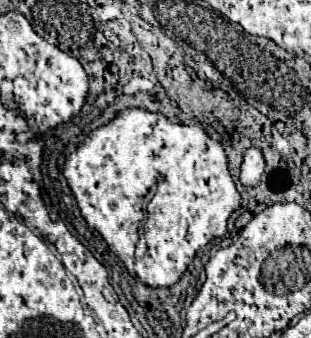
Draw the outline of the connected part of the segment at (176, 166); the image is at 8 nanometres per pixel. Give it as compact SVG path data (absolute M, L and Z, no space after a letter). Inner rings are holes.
M123 108L117 116L101 128L95 128L75 152L65 160L63 176L77 200L81 216L87 224L97 230L109 248L125 262L129 274L137 284L151 288L171 288L175 286L187 266L193 262L195 252L227 232L229 216L241 208L241 194L235 188L233 174L229 172L227 154L219 140L211 138L203 126L187 126L169 120L161 112L149 112L143 108ZM155 186L155 196L147 204L145 238L147 252L143 258L135 256L139 242L139 226L143 224L143 200L145 194Z

